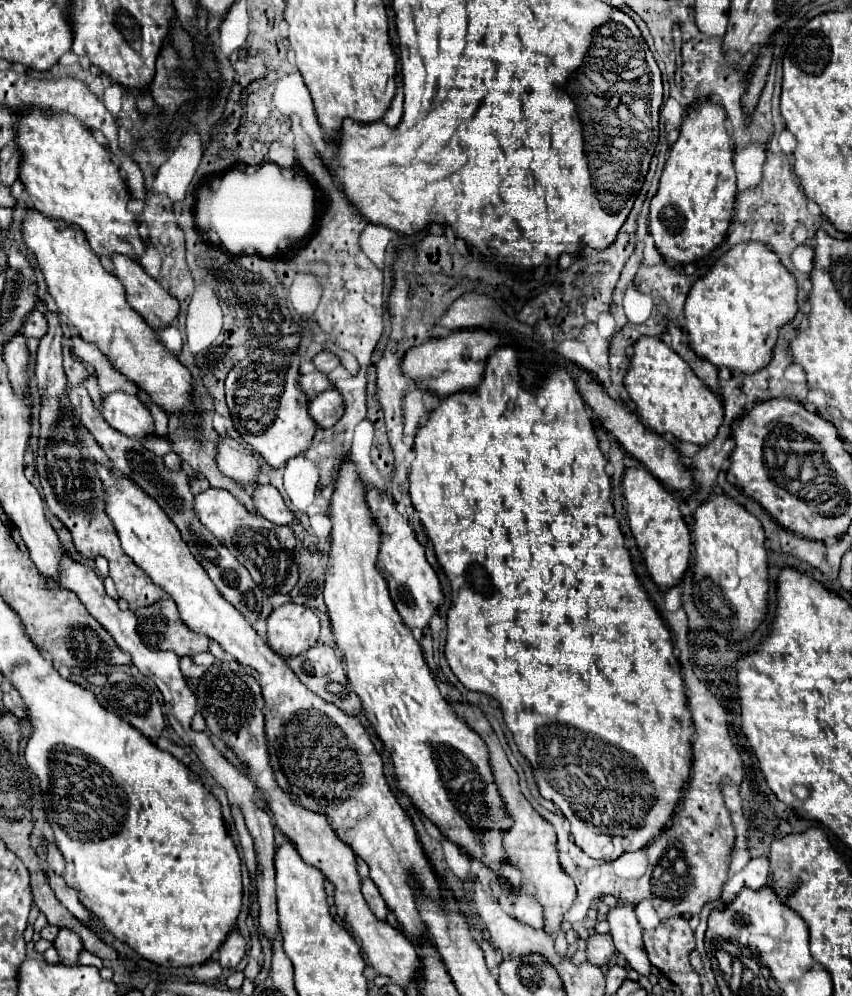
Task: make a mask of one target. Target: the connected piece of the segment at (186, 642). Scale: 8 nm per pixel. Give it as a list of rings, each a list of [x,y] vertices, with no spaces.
[[[162,598],[150,608],[138,612],[138,636],[154,650],[172,650],[176,656],[194,656],[206,652],[210,638],[190,632],[182,622],[172,598]]]

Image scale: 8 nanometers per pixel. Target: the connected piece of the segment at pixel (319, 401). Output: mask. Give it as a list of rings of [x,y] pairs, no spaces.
[[[330,388],[310,400],[310,416],[320,428],[334,426],[344,414],[344,398],[336,388]]]

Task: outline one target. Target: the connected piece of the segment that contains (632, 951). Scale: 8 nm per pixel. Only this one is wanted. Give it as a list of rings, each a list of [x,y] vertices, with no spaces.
[[[618,904],[608,912],[608,924],[610,934],[614,938],[616,950],[626,956],[628,964],[642,976],[650,976],[652,964],[646,956],[644,940],[642,940],[642,928],[638,924],[638,918],[634,914],[632,906]]]

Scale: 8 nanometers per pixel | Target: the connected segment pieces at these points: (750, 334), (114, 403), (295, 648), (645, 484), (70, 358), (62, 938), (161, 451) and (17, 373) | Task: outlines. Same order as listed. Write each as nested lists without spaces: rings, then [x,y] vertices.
[[[758,242],[738,244],[728,250],[712,270],[700,278],[688,292],[684,304],[684,328],[690,338],[690,348],[716,368],[728,368],[740,374],[754,374],[772,360],[778,330],[798,314],[798,284],[796,278],[782,266],[778,256]]]
[[[114,392],[108,394],[100,408],[106,422],[130,438],[146,438],[154,434],[152,414],[138,400],[138,396]]]
[[[286,602],[268,616],[268,646],[280,656],[298,656],[318,642],[320,620],[300,604]]]
[[[644,466],[626,468],[626,472],[622,474],[622,486],[624,486],[628,522],[638,542],[638,548],[646,560],[650,576],[658,586],[666,588],[676,586],[688,570],[692,552],[690,528],[682,518],[678,500]]]
[[[64,346],[64,370],[68,376],[68,384],[82,384],[88,378],[86,366],[74,358],[74,354],[68,346]]]
[[[60,928],[58,936],[54,938],[54,948],[58,950],[62,964],[66,966],[76,966],[78,964],[78,952],[82,950],[82,940],[76,932],[68,928]]]
[[[156,436],[156,438],[148,438],[148,440],[142,440],[142,444],[144,444],[150,452],[154,452],[156,456],[164,456],[164,454],[170,452],[170,442],[168,442],[166,438],[160,438],[160,436]]]
[[[16,334],[6,346],[4,346],[4,362],[8,366],[8,374],[10,380],[14,384],[14,390],[24,394],[28,390],[28,382],[30,382],[30,368],[28,368],[28,360],[30,360],[30,352],[26,348],[24,342],[24,334]]]

